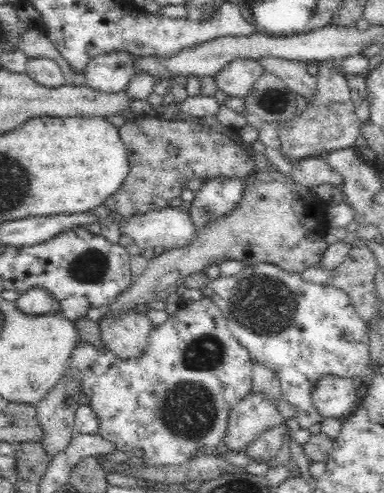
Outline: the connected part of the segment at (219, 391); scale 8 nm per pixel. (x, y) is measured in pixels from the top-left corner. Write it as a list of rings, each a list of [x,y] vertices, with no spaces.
[[[204,296],[200,302],[184,301],[180,309],[175,314],[170,315],[164,324],[154,325],[151,333],[147,335],[147,348],[144,350],[143,354],[140,354],[134,360],[132,358],[120,358],[115,356],[104,346],[102,350],[99,350],[99,348],[96,348],[93,344],[83,342],[81,338],[79,338],[79,342],[72,350],[70,359],[67,361],[67,368],[65,369],[64,376],[69,376],[69,378],[79,382],[82,393],[84,393],[85,396],[87,396],[87,400],[89,400],[88,405],[94,409],[94,413],[96,413],[96,417],[98,417],[99,425],[95,433],[96,436],[100,436],[104,438],[104,440],[112,442],[118,451],[130,453],[131,456],[142,458],[142,464],[144,465],[154,467],[179,467],[191,458],[198,456],[198,454],[201,453],[199,451],[209,447],[217,450],[220,444],[224,444],[224,438],[226,438],[226,432],[228,432],[230,410],[251,392],[254,380],[252,379],[254,364],[254,359],[250,357],[248,350],[240,345],[240,342],[230,333],[227,321],[222,315],[222,312],[218,309],[218,306],[212,301],[212,298]]]

